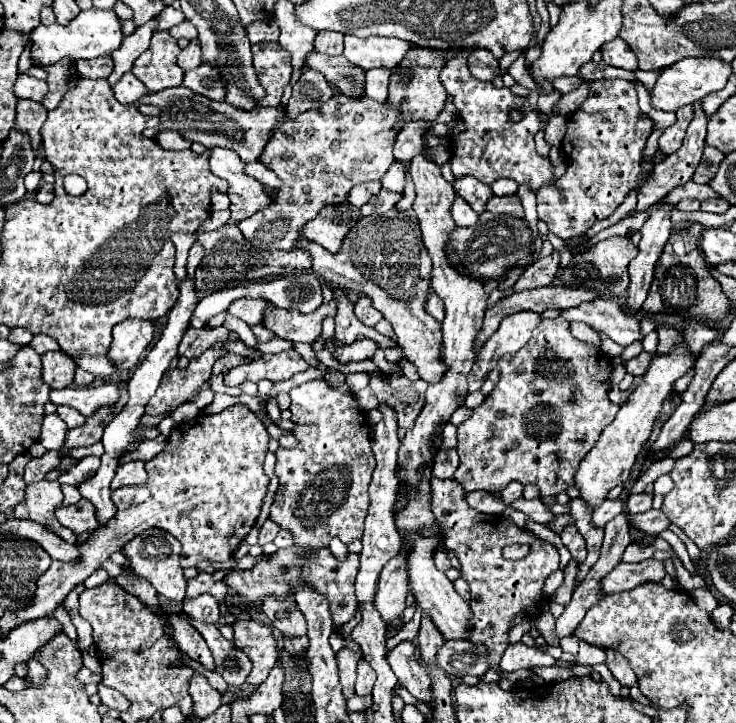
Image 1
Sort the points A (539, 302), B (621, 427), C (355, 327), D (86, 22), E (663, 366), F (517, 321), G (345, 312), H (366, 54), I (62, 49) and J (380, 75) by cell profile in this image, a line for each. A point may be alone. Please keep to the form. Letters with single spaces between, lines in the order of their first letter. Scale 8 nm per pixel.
A
B E
C G
D I
F
H
J

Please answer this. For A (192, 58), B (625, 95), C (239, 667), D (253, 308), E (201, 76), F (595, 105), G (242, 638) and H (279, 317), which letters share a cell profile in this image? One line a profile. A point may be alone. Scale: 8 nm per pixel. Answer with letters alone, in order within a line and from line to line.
A
B F
C
D
E
G
H

